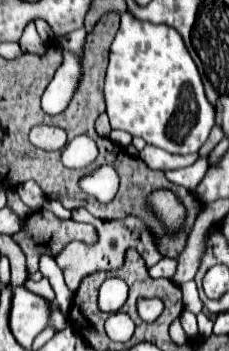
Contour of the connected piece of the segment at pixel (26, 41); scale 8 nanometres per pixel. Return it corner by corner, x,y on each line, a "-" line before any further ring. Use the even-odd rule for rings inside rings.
32,22
26,26
26,30
24,30
22,38
20,38
20,48
22,48
22,52
30,52
30,54
36,54
36,56
44,56
46,50
48,50
46,42
40,40
40,36
38,36

